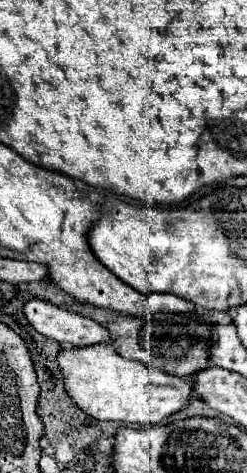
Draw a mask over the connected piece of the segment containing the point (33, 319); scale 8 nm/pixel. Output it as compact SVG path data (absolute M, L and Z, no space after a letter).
M30 299L24 305L24 315L38 333L62 345L88 347L94 343L106 343L110 339L106 327L98 325L96 321L64 311L40 299Z

